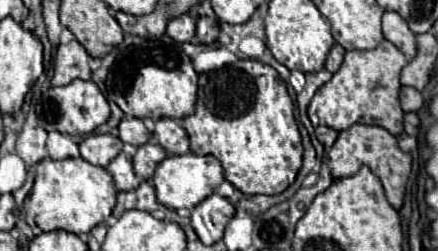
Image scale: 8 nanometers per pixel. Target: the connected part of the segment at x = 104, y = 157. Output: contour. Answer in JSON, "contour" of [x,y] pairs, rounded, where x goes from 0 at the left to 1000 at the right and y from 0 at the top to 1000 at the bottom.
{"contour":[[[201,538],[183,570],[183,618],[210,649],[242,665],[279,602],[279,562],[260,538]]]}

